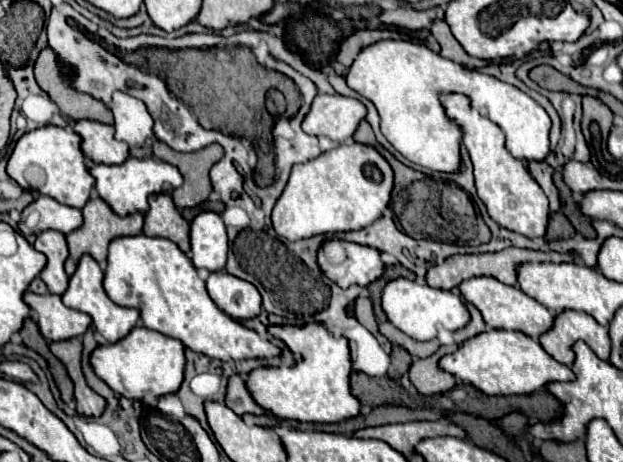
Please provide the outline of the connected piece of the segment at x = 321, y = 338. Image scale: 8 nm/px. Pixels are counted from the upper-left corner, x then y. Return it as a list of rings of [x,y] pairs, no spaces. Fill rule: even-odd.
[[[306,323],[302,327],[298,325],[268,325],[268,333],[272,333],[276,339],[284,341],[290,353],[300,355],[300,361],[290,367],[258,367],[246,375],[246,389],[250,391],[252,399],[270,415],[280,419],[294,419],[294,421],[306,421],[306,423],[338,423],[350,417],[356,417],[360,413],[358,399],[350,393],[350,349],[346,337],[336,337],[326,329],[324,323]]]

